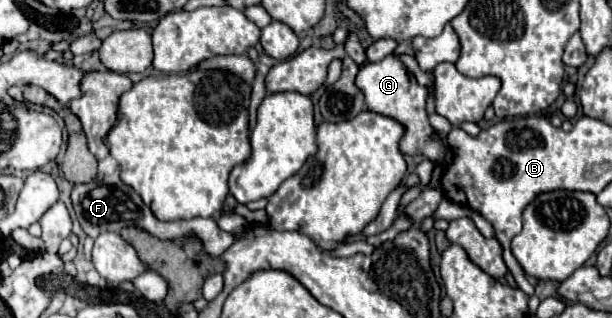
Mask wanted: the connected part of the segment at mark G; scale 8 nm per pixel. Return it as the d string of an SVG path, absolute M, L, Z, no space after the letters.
M351 33L349 39L345 41L345 51L349 57L353 57L357 61L357 65L361 65L361 69L355 77L355 85L365 95L367 111L387 115L405 127L405 135L401 137L401 143L399 143L399 149L403 155L423 155L423 157L431 159L433 163L441 163L447 155L447 147L431 137L433 127L429 125L427 111L425 111L425 103L427 103L427 95L429 95L427 89L415 81L415 77L405 69L401 59L395 55L387 55L379 63L365 63L367 61L365 49L361 47L359 39L353 39L353 35L355 33Z

